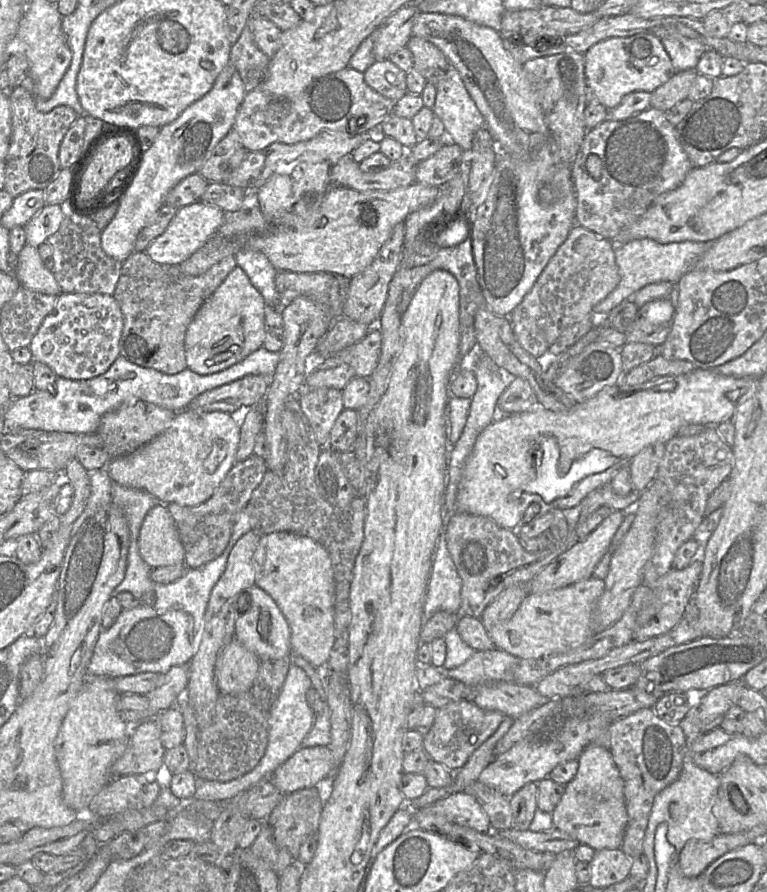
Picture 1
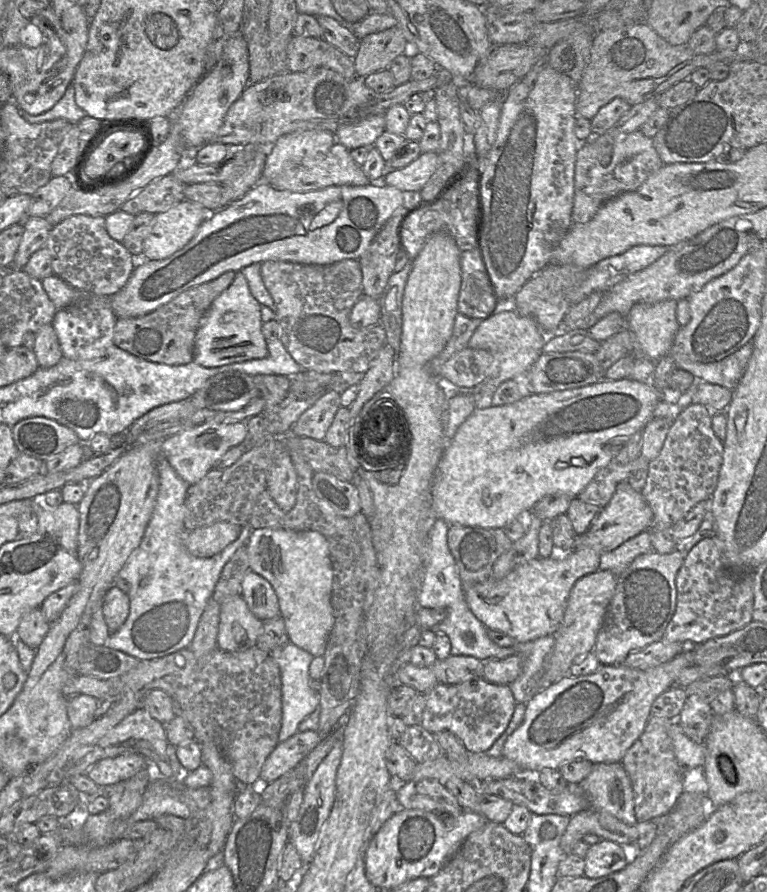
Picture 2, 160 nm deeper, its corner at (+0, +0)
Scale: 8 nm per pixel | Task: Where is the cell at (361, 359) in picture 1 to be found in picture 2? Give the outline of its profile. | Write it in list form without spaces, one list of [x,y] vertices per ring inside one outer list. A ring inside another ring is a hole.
[[[345,259],[327,265],[269,260],[261,264],[261,275],[276,305],[275,319],[281,326],[280,340],[303,370],[360,374],[368,370],[379,350],[386,343],[386,331],[380,323],[365,328],[354,328],[349,321],[353,306],[363,296],[359,260]]]

